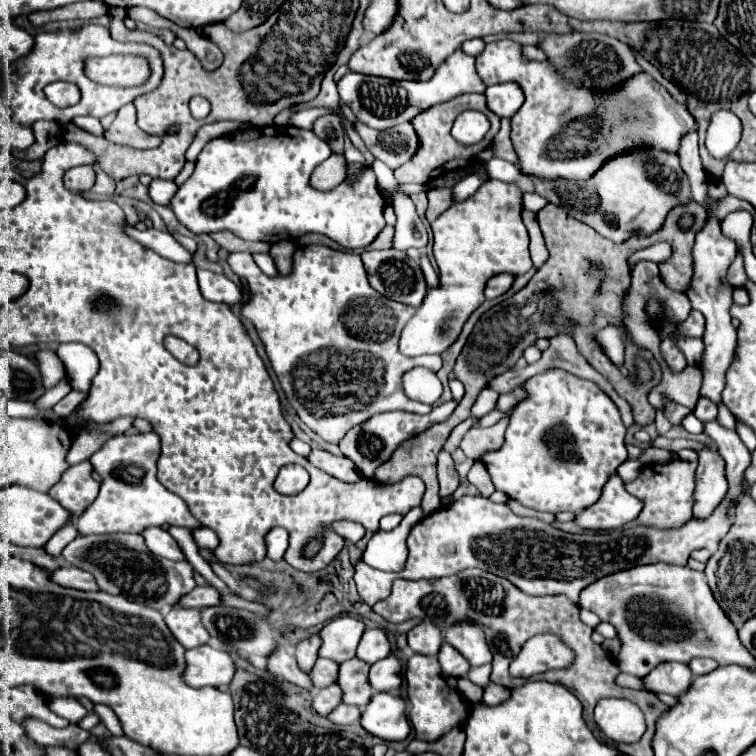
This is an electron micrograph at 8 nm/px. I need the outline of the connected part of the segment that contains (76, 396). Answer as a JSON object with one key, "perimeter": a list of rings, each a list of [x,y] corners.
{"perimeter":[[[70,391],[64,399],[60,399],[56,405],[54,405],[54,413],[56,413],[56,417],[60,417],[60,419],[66,419],[66,417],[70,417],[72,415],[72,411],[82,403],[86,399],[86,395],[80,395],[78,391]]]}

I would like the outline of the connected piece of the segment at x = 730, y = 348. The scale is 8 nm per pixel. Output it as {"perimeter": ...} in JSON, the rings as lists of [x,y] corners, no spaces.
{"perimeter":[[[708,217],[706,227],[696,233],[696,245],[694,245],[694,281],[688,289],[688,297],[692,301],[694,310],[700,311],[706,317],[706,331],[704,331],[704,359],[702,359],[702,371],[704,371],[704,383],[700,395],[712,399],[714,403],[720,403],[720,393],[724,389],[724,375],[732,363],[732,355],[736,349],[736,329],[732,325],[732,319],[728,315],[730,303],[732,303],[733,287],[726,281],[727,270],[730,263],[736,257],[736,245],[722,235],[720,221],[716,217]]]}

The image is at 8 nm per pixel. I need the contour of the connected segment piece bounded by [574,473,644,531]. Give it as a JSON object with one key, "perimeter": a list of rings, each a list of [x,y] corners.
{"perimeter":[[[614,473],[602,489],[602,497],[590,505],[588,509],[580,511],[574,517],[574,523],[588,531],[610,531],[626,525],[628,521],[636,519],[642,511],[642,501],[632,497],[618,473]]]}

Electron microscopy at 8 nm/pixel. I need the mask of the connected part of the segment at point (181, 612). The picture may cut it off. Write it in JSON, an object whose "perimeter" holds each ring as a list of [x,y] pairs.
{"perimeter":[[[174,607],[164,615],[164,621],[184,649],[206,645],[210,639],[208,631],[200,623],[200,609]]]}

